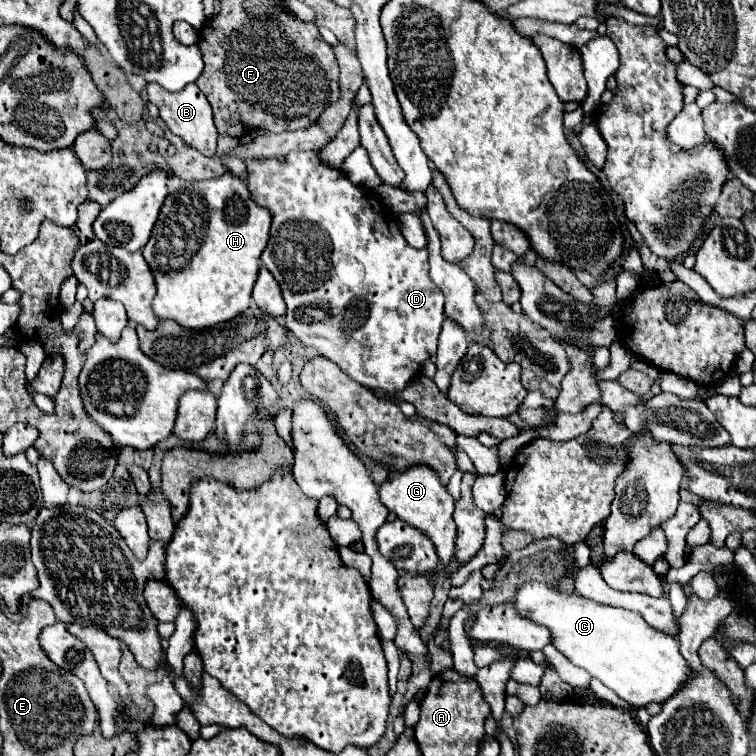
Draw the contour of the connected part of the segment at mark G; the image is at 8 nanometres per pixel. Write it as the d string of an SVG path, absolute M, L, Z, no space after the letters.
M412 465L402 473L394 473L390 479L386 479L380 487L380 501L396 513L398 519L406 521L408 525L424 531L436 545L440 561L446 565L454 555L456 545L456 523L452 519L454 513L454 499L448 493L448 489L440 483L440 477L434 469L428 465Z

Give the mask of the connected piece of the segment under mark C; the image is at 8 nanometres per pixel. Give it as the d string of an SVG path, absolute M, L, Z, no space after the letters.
M536 581L524 583L516 591L514 605L520 615L550 627L554 635L552 645L560 653L600 679L632 707L642 707L652 701L664 703L692 677L690 665L678 651L678 639L652 629L638 613L600 605L574 593L560 593L554 585Z

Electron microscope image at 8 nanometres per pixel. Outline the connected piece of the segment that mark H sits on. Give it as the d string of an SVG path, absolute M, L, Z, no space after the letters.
M224 173L222 177L214 177L214 179L206 179L206 181L180 181L178 187L172 187L170 183L170 191L168 191L168 197L166 197L166 205L162 207L162 213L152 229L152 237L150 241L146 243L146 247L142 249L144 253L144 259L148 261L152 273L154 273L154 279L156 279L156 297L152 301L152 309L154 313L160 317L160 319L172 319L176 323L180 323L182 327L188 327L188 329L204 329L204 327L212 327L212 325L218 325L218 323L224 323L224 321L230 321L236 317L236 313L242 313L244 309L248 309L250 305L250 295L252 295L252 287L254 287L254 281L258 277L258 269L260 269L260 253L264 251L264 247L268 245L268 237L270 237L270 223L272 223L272 215L268 213L268 209L256 205L256 201L252 201L250 193L248 193L248 185L246 181L242 181L240 177L232 175L232 173Z

